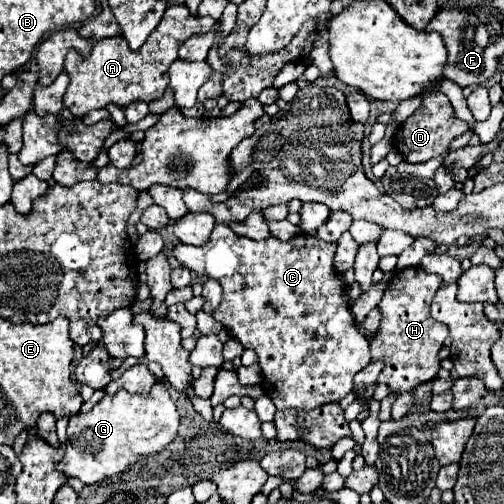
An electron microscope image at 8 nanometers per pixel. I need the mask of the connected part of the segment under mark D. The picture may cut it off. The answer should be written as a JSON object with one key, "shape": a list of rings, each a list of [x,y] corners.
{"shape":[[[437,91],[437,95],[429,95],[429,99],[421,101],[417,111],[413,115],[409,115],[407,121],[397,129],[393,141],[407,163],[423,163],[423,161],[429,161],[429,159],[449,151],[449,143],[455,137],[463,135],[465,131],[469,131],[467,123],[455,117],[455,111],[451,107],[449,99]]]}

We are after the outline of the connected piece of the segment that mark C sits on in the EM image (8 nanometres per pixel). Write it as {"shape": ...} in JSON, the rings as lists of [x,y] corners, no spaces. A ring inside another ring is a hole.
{"shape":[[[217,225],[205,247],[185,243],[177,243],[173,247],[173,257],[183,267],[201,277],[215,279],[223,287],[223,301],[213,317],[223,323],[245,349],[253,349],[257,353],[257,361],[263,371],[261,385],[277,409],[309,411],[323,403],[343,399],[353,391],[353,377],[371,361],[369,343],[359,333],[349,311],[347,289],[333,267],[333,255],[333,243],[325,243],[311,235],[297,235],[285,243],[275,237],[253,241],[235,235],[227,225]]]}

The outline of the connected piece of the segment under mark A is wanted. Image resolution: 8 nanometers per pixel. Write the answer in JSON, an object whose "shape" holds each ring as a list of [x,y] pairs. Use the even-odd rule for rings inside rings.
{"shape":[[[171,5],[167,7],[157,31],[153,31],[153,35],[139,49],[139,55],[137,51],[129,51],[123,37],[103,39],[101,43],[95,43],[89,59],[81,59],[77,51],[69,51],[65,59],[67,73],[63,71],[49,87],[41,85],[37,87],[33,97],[35,103],[33,111],[37,111],[37,115],[43,117],[49,113],[59,113],[65,103],[65,107],[73,113],[73,117],[81,119],[91,109],[105,109],[109,103],[117,107],[127,107],[135,101],[151,103],[155,99],[161,99],[165,87],[169,85],[167,69],[177,59],[177,51],[183,45],[183,41],[187,41],[191,35],[201,35],[211,31],[213,25],[215,25],[213,19],[193,17],[185,5]],[[67,75],[71,79],[69,87],[67,87]]]}

